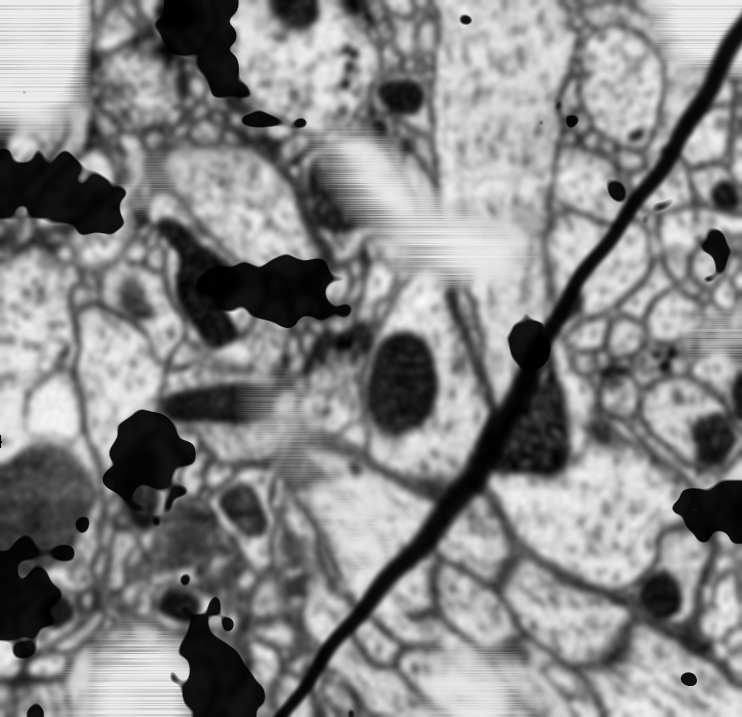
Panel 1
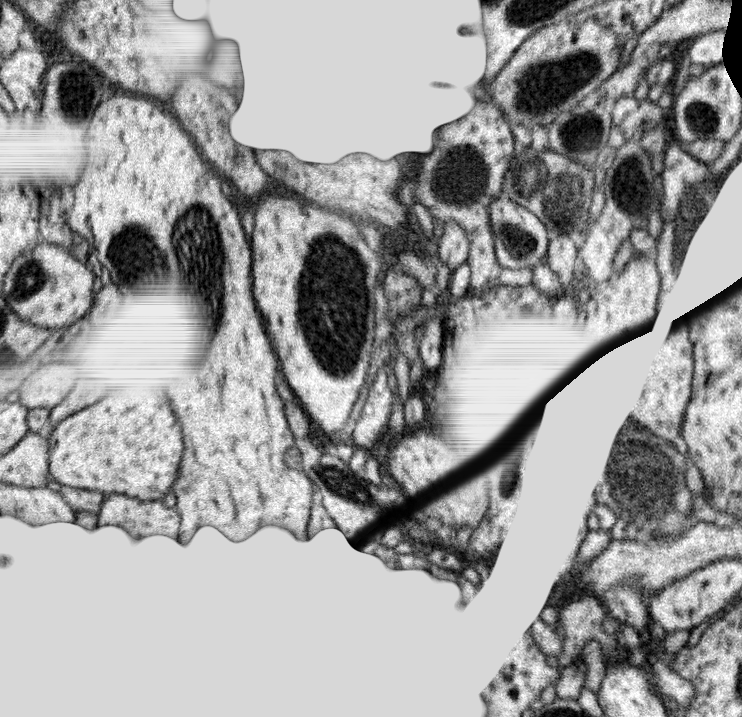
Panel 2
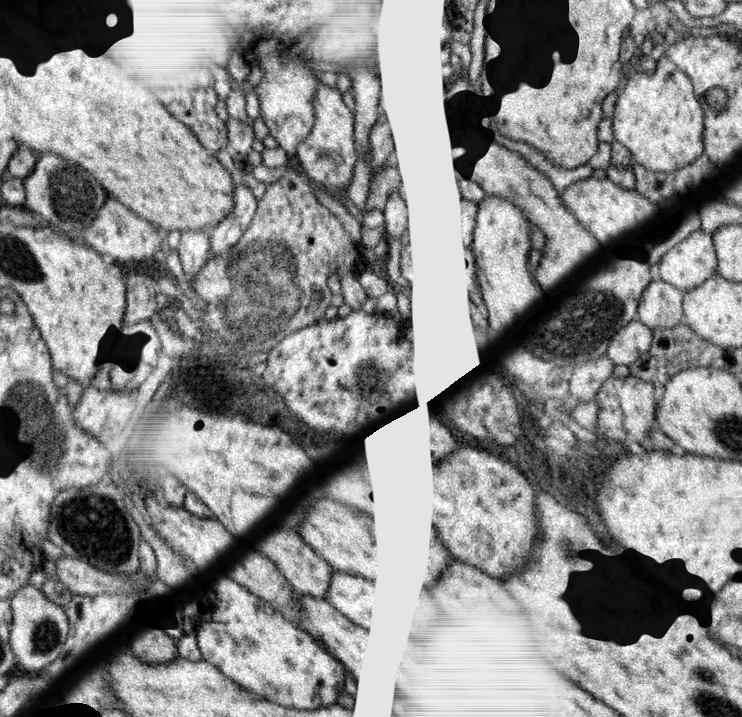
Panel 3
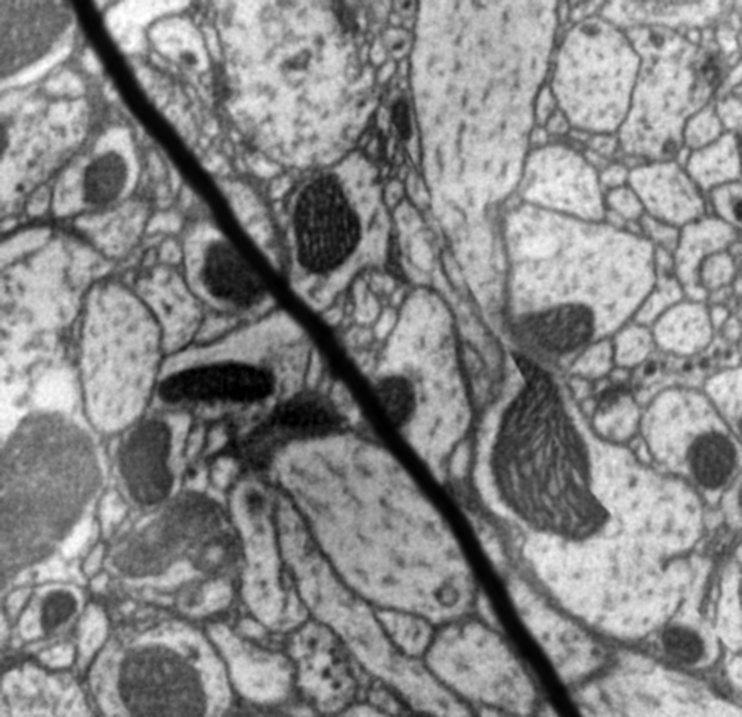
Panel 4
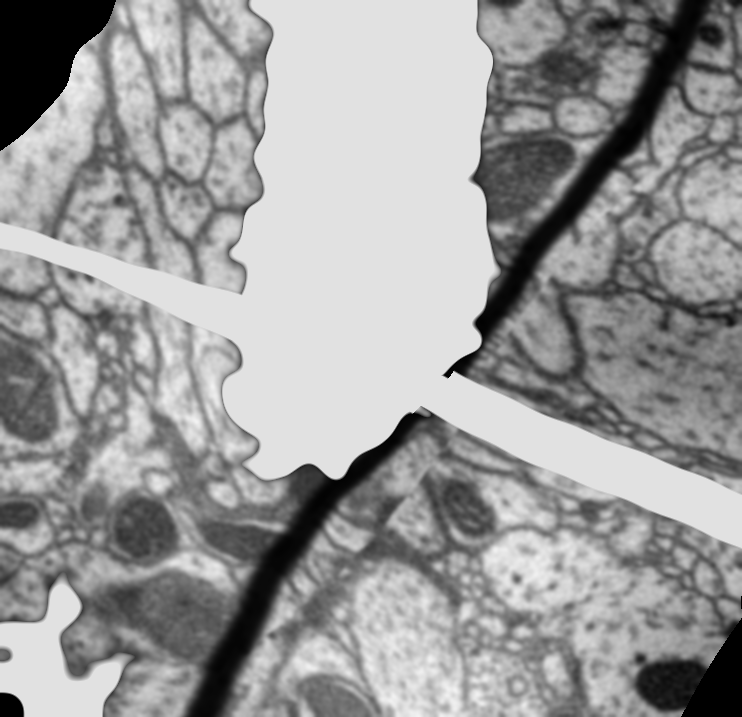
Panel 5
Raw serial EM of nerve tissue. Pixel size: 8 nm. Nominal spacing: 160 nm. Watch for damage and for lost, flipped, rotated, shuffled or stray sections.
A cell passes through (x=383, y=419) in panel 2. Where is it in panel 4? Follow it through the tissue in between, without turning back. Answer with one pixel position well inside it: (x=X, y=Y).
(x=366, y=312)

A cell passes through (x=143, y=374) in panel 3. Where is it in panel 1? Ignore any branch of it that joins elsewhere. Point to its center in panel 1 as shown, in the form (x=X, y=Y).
(x=134, y=291)

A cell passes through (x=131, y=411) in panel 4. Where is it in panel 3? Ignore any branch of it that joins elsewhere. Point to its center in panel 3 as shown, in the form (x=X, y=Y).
(x=80, y=302)

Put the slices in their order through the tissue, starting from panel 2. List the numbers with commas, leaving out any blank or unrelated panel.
2, 1, 4, 5, 3

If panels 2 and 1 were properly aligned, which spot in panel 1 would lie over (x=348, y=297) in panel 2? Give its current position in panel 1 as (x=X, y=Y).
(x=376, y=398)

